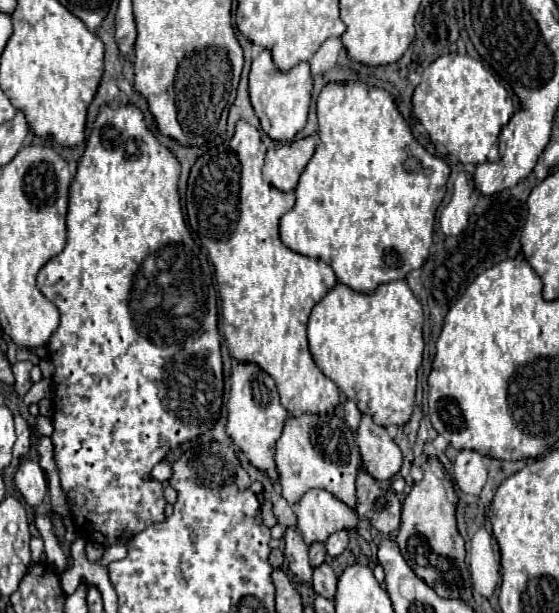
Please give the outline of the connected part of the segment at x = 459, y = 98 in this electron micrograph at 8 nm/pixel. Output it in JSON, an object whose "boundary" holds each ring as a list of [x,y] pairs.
{"boundary":[[[446,54],[434,60],[422,74],[422,86],[418,84],[412,96],[412,108],[432,142],[446,146],[450,154],[454,154],[462,164],[482,164],[482,162],[498,162],[498,136],[502,128],[514,114],[514,104],[506,88],[482,66],[482,62],[470,58],[468,54]]]}

